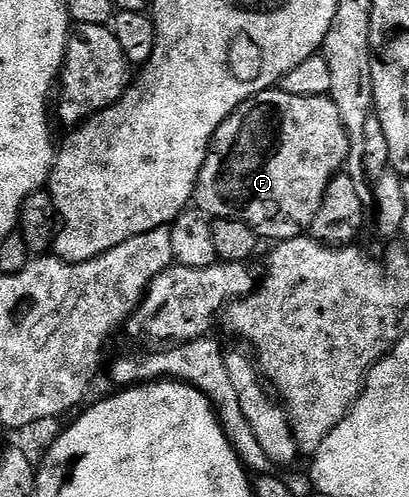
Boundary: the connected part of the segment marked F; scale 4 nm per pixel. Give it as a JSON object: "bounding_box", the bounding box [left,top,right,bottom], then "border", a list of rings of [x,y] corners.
{"bounding_box":[197,87,352,243],"border":[[[281,87],[266,89],[262,93],[257,93],[250,101],[247,101],[237,115],[231,117],[229,121],[226,121],[218,128],[218,135],[214,138],[206,159],[205,170],[198,176],[197,204],[211,218],[231,217],[248,223],[248,227],[252,227],[257,231],[259,238],[266,240],[267,237],[270,243],[303,236],[309,230],[312,219],[316,219],[316,211],[320,211],[328,187],[333,183],[335,177],[343,172],[345,165],[342,164],[345,163],[350,148],[352,148],[350,135],[346,132],[346,127],[342,122],[340,111],[334,102],[333,96],[305,97],[304,95],[288,95]]]}

